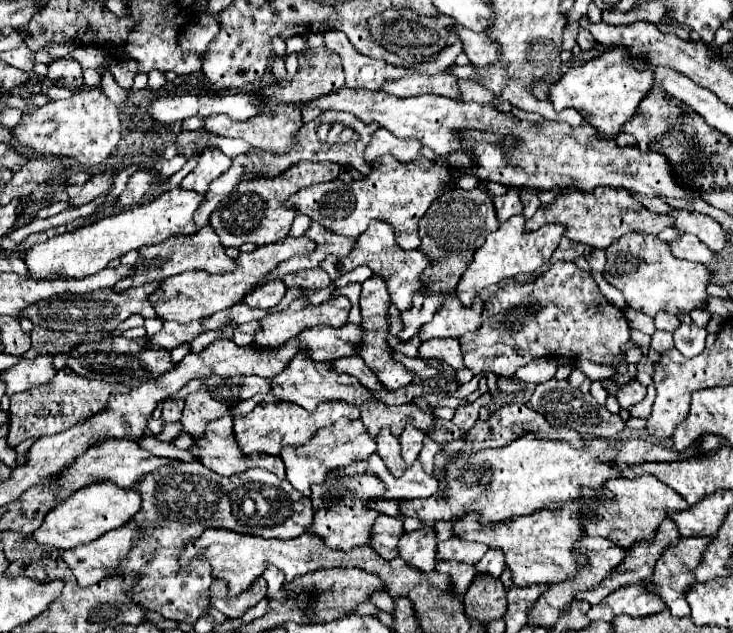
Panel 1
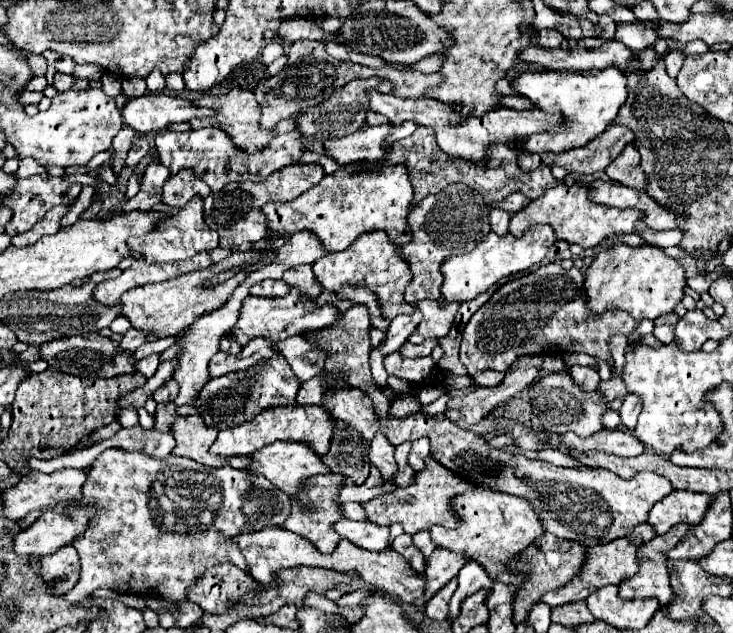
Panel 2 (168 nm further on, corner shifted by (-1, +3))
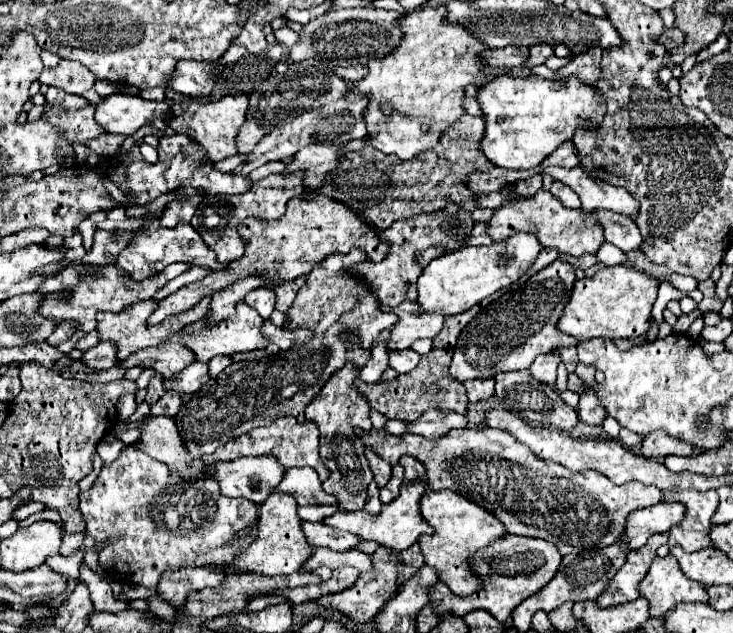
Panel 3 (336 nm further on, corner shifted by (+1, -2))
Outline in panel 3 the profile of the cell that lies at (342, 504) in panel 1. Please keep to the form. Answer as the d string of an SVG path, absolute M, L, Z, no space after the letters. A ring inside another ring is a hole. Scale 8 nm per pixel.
M272 493L258 511L258 537L250 543L246 551L238 555L234 561L244 571L256 571L262 575L292 575L300 571L306 559L310 559L312 549L302 535L302 519L298 517L298 503L294 503L294 495Z

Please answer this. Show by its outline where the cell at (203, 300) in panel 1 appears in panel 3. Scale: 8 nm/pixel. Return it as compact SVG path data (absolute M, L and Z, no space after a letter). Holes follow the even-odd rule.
M204 297L198 305L194 305L192 309L188 309L188 311L182 311L182 313L178 313L178 315L172 315L172 317L166 317L162 323L158 323L158 325L148 325L148 317L154 313L154 309L158 307L158 301L156 299L146 299L146 301L138 301L138 303L134 303L134 305L128 305L128 307L124 307L120 313L98 313L96 315L96 319L98 319L98 331L100 331L100 335L102 335L102 339L106 341L106 339L114 339L116 341L116 345L118 345L118 359L120 361L124 361L128 355L132 355L132 353L136 353L136 351L140 351L140 349L146 349L146 347L158 347L158 345L162 345L164 341L168 341L170 339L170 335L174 335L174 333L178 333L178 331L182 331L184 327L188 327L190 323L196 323L196 321L200 321L206 313L208 313L208 309L210 309L210 297Z

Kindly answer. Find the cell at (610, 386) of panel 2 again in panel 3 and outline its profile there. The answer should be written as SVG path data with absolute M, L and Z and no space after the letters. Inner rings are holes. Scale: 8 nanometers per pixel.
M594 389L582 391L576 411L580 415L580 421L588 425L602 425L602 421L606 419L606 411L602 411L602 403L598 403L598 395L594 395Z

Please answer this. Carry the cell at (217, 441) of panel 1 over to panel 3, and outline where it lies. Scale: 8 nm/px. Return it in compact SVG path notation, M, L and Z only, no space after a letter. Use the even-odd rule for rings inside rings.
M150 417L142 423L140 449L172 469L178 469L186 477L210 475L210 469L202 459L192 459L172 417Z

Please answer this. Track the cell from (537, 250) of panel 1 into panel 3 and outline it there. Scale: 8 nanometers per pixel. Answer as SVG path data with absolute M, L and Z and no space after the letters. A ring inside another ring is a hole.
M518 233L506 241L492 243L490 247L462 247L450 251L438 259L432 259L422 277L418 277L418 303L428 313L438 313L444 317L458 315L478 301L490 297L502 287L518 281L536 261L542 245L534 235Z

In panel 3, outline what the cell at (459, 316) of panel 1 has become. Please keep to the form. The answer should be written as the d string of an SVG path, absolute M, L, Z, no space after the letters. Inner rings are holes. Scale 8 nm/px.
M400 303L396 307L382 305L382 311L392 311L398 315L398 323L392 327L392 335L388 339L388 349L408 349L418 339L434 339L438 331L444 327L444 317L426 313L418 307L418 303Z

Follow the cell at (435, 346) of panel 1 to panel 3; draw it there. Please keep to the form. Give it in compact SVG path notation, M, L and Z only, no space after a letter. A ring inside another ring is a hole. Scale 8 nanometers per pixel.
M402 349L402 351L390 351L390 367L398 373L410 373L418 365L420 355L414 349Z

